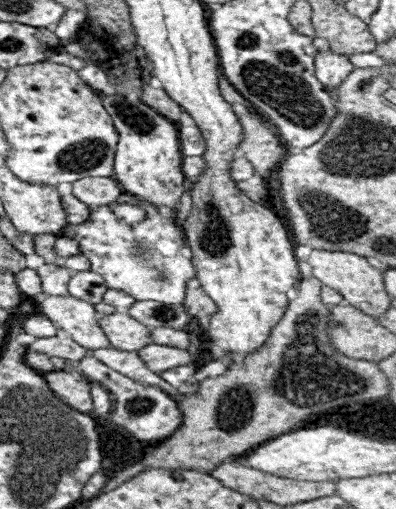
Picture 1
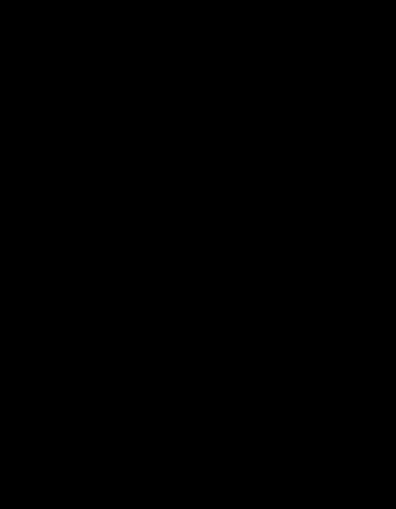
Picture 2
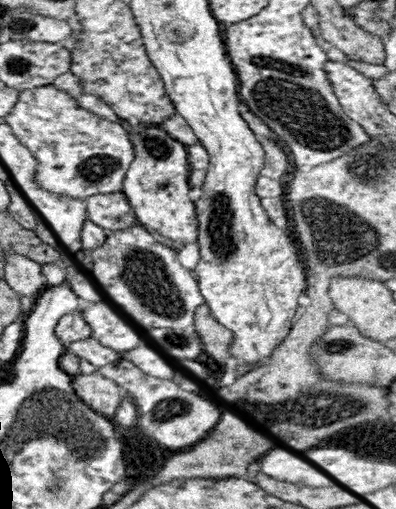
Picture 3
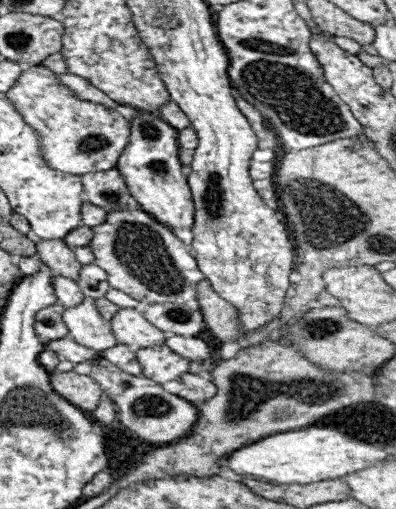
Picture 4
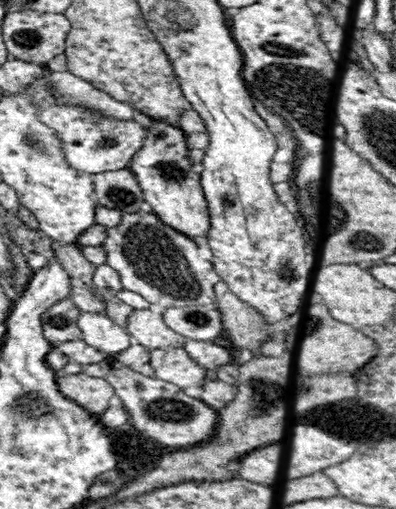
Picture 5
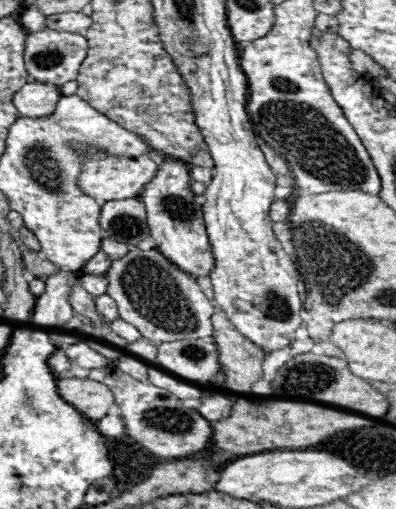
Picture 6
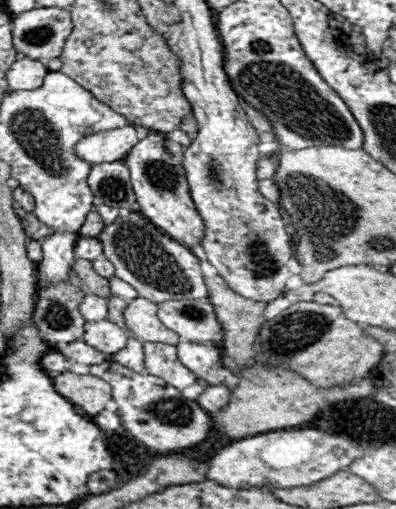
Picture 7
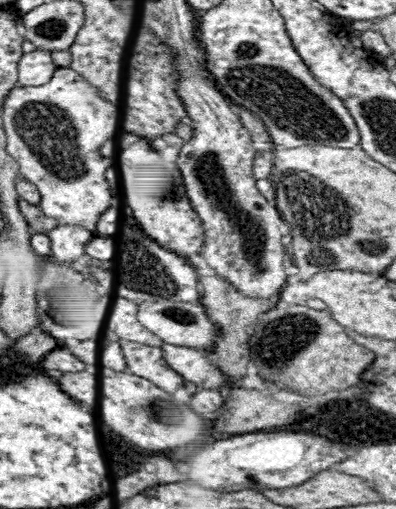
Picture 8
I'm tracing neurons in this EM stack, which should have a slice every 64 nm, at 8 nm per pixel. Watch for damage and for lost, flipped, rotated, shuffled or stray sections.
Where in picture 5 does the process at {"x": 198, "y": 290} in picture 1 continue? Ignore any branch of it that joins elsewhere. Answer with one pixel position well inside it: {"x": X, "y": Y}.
{"x": 246, "y": 328}

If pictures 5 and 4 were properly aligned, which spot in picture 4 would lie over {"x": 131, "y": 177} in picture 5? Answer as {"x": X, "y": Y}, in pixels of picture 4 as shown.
{"x": 122, "y": 175}

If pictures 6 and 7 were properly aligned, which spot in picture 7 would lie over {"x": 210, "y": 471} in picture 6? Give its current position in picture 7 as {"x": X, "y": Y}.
{"x": 206, "y": 460}

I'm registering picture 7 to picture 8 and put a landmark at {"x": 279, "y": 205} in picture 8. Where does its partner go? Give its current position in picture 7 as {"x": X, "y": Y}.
{"x": 284, "y": 206}

